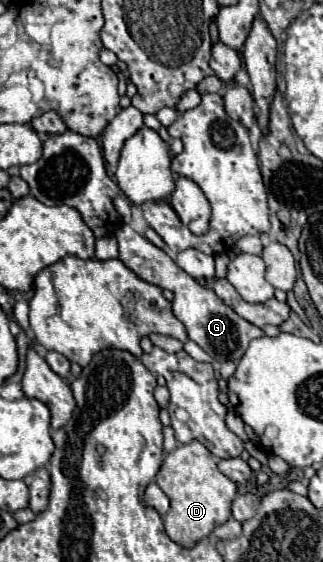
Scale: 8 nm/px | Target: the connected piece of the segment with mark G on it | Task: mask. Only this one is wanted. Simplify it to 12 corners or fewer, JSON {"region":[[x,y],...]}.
{"region":[[128,224],[122,258],[174,292],[188,338],[214,360],[238,362],[264,336]]}

